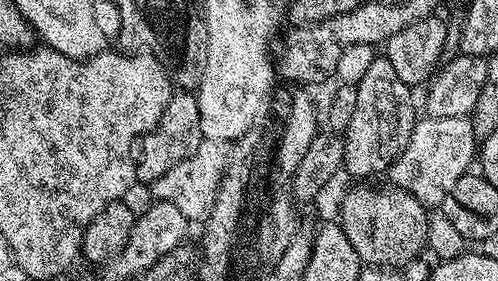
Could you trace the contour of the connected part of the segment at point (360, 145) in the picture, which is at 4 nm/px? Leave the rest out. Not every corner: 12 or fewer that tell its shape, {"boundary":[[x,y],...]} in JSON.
{"boundary":[[386,55],[355,86],[343,172],[387,174],[418,120]]}

